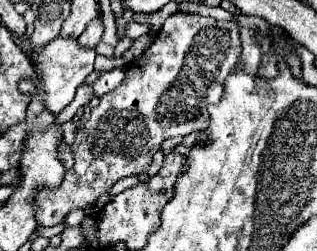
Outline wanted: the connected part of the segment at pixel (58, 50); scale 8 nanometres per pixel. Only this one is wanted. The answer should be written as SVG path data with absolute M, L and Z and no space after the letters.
M56 37L56 41L48 43L44 49L26 47L26 55L34 65L34 77L20 81L18 89L28 97L32 97L38 91L38 87L42 87L42 103L50 113L60 113L74 99L76 89L92 73L92 65L96 59L94 49L84 49L78 45L76 39L62 39L62 37Z

